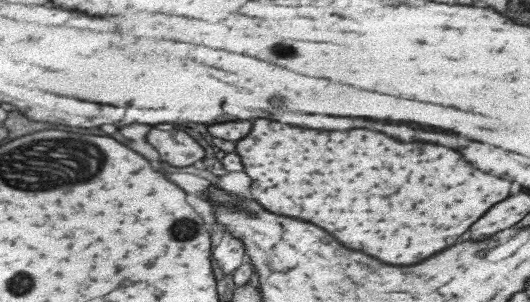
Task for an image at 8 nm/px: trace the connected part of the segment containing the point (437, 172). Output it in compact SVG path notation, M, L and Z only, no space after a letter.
M261 118L255 122L251 134L239 140L237 152L243 158L247 174L253 178L253 196L267 210L305 218L329 230L345 246L391 266L411 266L449 248L495 202L507 198L509 190L509 182L475 170L455 150L423 142L403 144L365 128L321 132Z

